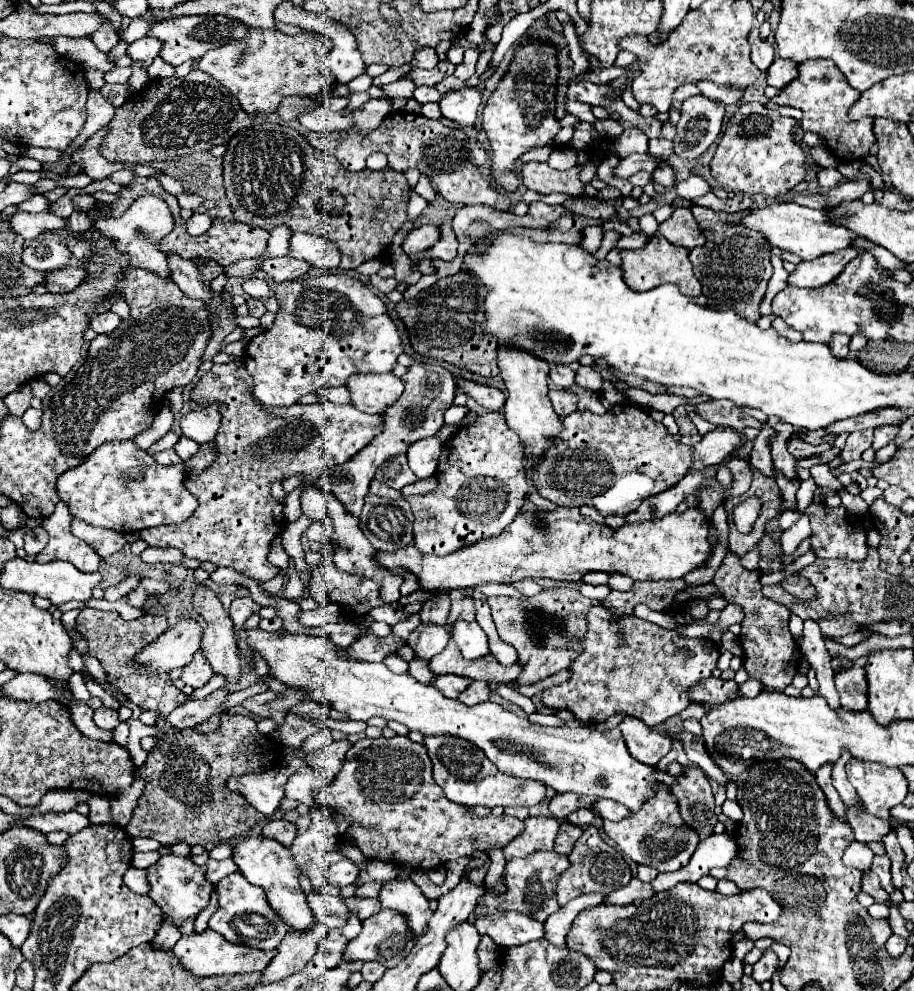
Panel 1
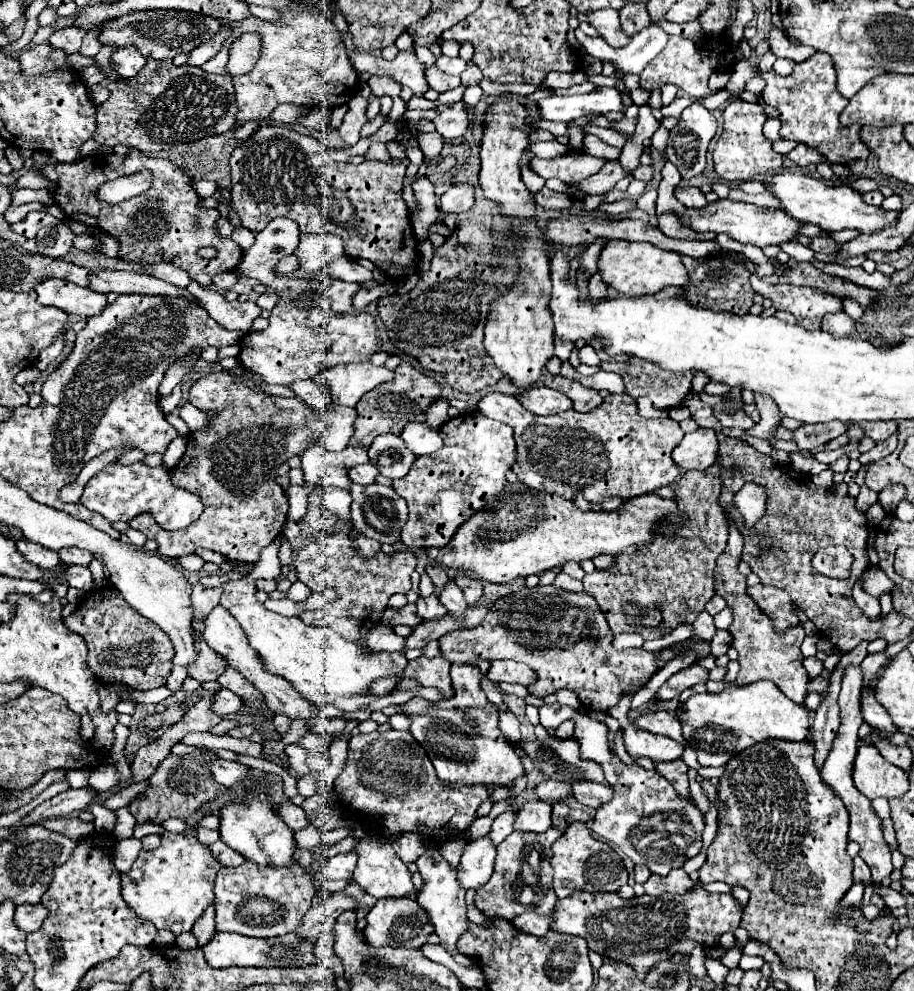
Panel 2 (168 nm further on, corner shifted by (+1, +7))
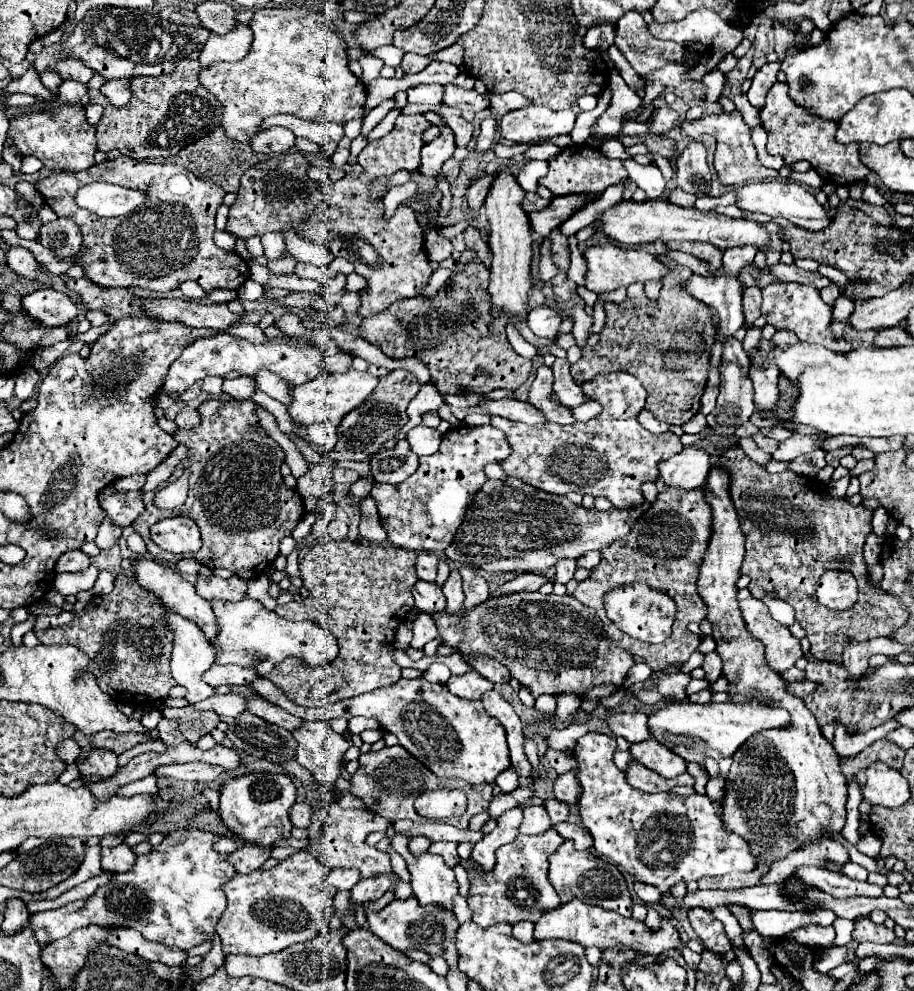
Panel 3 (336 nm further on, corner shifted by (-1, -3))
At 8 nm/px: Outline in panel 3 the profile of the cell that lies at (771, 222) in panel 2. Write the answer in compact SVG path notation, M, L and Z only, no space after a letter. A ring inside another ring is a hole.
M621 200L615 208L603 212L603 216L595 222L597 228L607 234L613 240L619 240L623 244L645 244L655 240L697 240L717 246L719 250L727 250L733 246L755 246L755 248L767 248L771 238L765 228L765 224L743 220L743 218L729 218L719 216L717 212L709 210L697 210L697 208L681 208L671 204L669 200L645 200L645 202L633 202L633 200Z

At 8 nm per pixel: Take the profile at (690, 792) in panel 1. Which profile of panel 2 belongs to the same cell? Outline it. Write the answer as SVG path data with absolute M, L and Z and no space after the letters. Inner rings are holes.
M683 760L679 762L659 762L655 764L655 772L661 774L663 778L667 778L675 790L679 790L679 794L689 796L689 778L687 778L687 764Z

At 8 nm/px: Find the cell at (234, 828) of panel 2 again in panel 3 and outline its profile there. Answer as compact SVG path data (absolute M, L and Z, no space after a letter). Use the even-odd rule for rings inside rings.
M255 772L223 782L219 816L227 826L227 830L243 846L253 844L271 850L275 842L291 836L293 826L289 822L289 810L293 804L295 804L295 786L289 776Z

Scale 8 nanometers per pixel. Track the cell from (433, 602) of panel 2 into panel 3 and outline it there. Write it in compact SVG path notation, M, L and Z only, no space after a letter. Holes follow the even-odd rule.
M417 580L413 586L413 598L415 598L415 608L419 608L421 612L435 614L445 610L445 596L435 582Z

